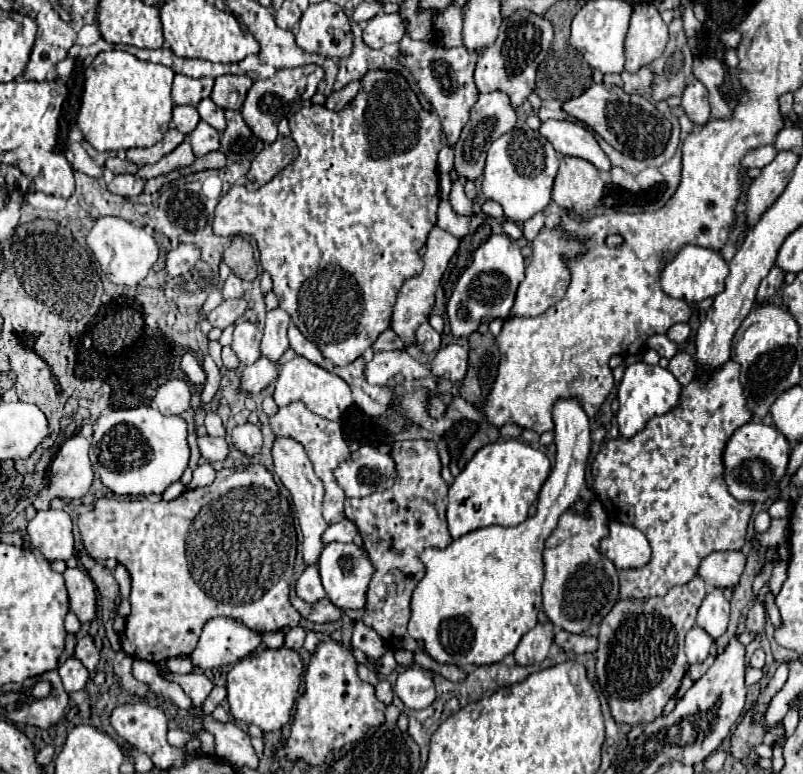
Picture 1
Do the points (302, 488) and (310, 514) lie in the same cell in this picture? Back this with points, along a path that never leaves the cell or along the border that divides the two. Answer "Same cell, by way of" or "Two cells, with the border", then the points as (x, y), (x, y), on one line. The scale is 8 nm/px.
Same cell, by way of (309, 498)

